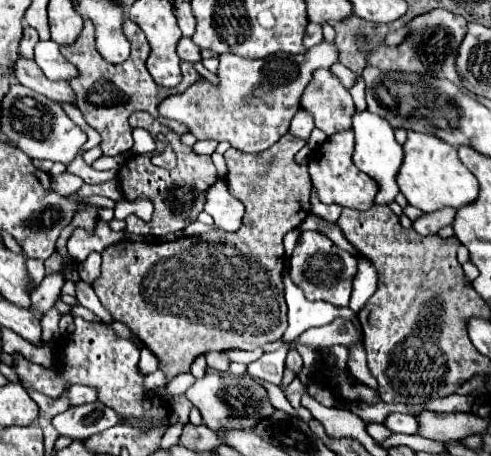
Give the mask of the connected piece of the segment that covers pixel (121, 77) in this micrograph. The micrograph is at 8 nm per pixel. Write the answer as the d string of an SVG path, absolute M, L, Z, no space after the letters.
M126 19L124 21L124 35L126 39L130 41L132 45L132 51L130 51L130 57L118 65L114 63L108 63L96 49L96 39L94 39L94 25L92 21L84 21L84 27L82 27L82 33L78 35L78 39L72 43L72 45L60 45L60 53L64 55L64 59L68 63L72 63L78 71L76 77L68 79L66 83L72 87L74 95L76 95L76 107L82 111L86 123L90 127L94 127L102 141L100 141L100 149L104 155L120 155L120 153L126 153L132 149L132 129L128 125L128 117L132 111L146 111L150 113L154 119L158 119L162 125L170 127L174 133L182 135L186 133L188 129L176 121L170 121L170 119L164 119L158 115L156 111L156 105L158 101L162 101L164 97L168 95L174 95L174 93L182 93L188 85L192 85L200 75L194 71L192 63L188 61L180 61L180 69L182 69L182 83L178 87L172 87L172 89L166 89L166 87L160 87L154 83L154 79L150 77L150 73L146 71L146 57L150 53L150 45L142 33L142 29Z

